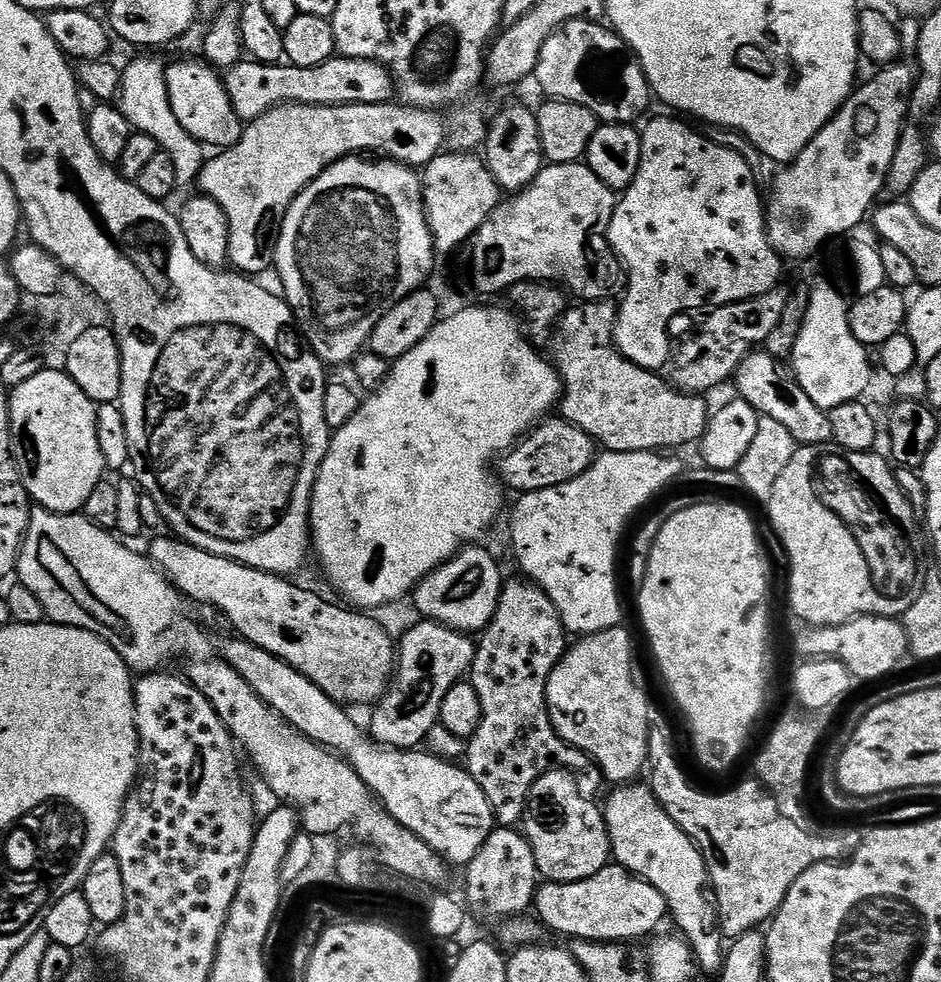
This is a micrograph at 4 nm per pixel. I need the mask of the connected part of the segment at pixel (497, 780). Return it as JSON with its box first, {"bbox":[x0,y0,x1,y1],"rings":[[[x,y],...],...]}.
{"bbox":[466,579,569,826],"rings":[[[509,579],[500,589],[500,601],[494,618],[488,623],[476,644],[476,657],[470,669],[470,682],[478,694],[482,706],[482,722],[468,740],[466,767],[468,773],[482,786],[482,794],[492,807],[493,817],[501,825],[516,826],[521,823],[528,791],[542,773],[551,772],[557,766],[564,766],[568,760],[569,745],[554,730],[546,706],[546,682],[552,667],[564,657],[566,629],[560,621],[554,602],[542,589],[527,579]]]}

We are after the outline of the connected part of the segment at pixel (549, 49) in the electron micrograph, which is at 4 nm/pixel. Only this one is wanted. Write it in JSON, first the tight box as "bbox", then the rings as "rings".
{"bbox":[534,20,650,124],"rings":[[[571,20],[568,24],[563,24],[546,42],[546,46],[542,46],[534,80],[540,83],[545,97],[569,100],[572,104],[586,106],[586,110],[593,112],[597,121],[605,124],[636,122],[648,108],[648,96],[650,100],[648,80],[644,77],[644,71],[635,52],[611,27],[594,20]]]}

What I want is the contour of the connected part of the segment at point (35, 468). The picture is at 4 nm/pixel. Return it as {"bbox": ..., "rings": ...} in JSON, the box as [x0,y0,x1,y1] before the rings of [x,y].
{"bbox":[8,366,106,514],"rings":[[[46,366],[38,374],[34,374],[34,378],[30,378],[27,382],[22,382],[18,387],[11,389],[8,397],[8,413],[10,414],[10,426],[12,427],[12,451],[16,458],[16,467],[20,470],[20,479],[24,481],[24,488],[28,491],[29,497],[33,501],[36,500],[41,509],[46,512],[63,512],[65,514],[76,514],[83,509],[86,498],[90,498],[94,486],[102,483],[106,476],[104,459],[102,458],[102,450],[98,446],[98,430],[96,429],[96,410],[97,405],[93,404],[91,398],[87,396],[78,385],[76,385],[67,371],[60,372],[52,366]]]}

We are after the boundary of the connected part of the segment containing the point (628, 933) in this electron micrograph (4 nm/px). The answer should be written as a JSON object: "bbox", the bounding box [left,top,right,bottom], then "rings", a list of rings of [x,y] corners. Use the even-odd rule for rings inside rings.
{"bbox":[534,862,668,944],"rings":[[[612,862],[582,882],[541,883],[534,895],[534,912],[537,912],[535,915],[539,923],[547,931],[549,928],[560,936],[573,936],[573,941],[595,940],[598,944],[618,944],[640,940],[643,936],[651,937],[651,932],[666,920],[668,907],[666,898],[662,898],[650,882]]]}

